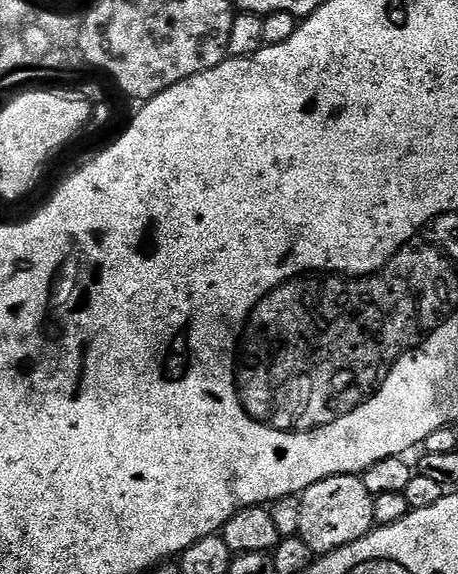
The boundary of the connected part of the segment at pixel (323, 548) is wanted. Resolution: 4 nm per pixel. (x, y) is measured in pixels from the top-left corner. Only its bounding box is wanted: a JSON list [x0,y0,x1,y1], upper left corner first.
[297,474,375,556]

